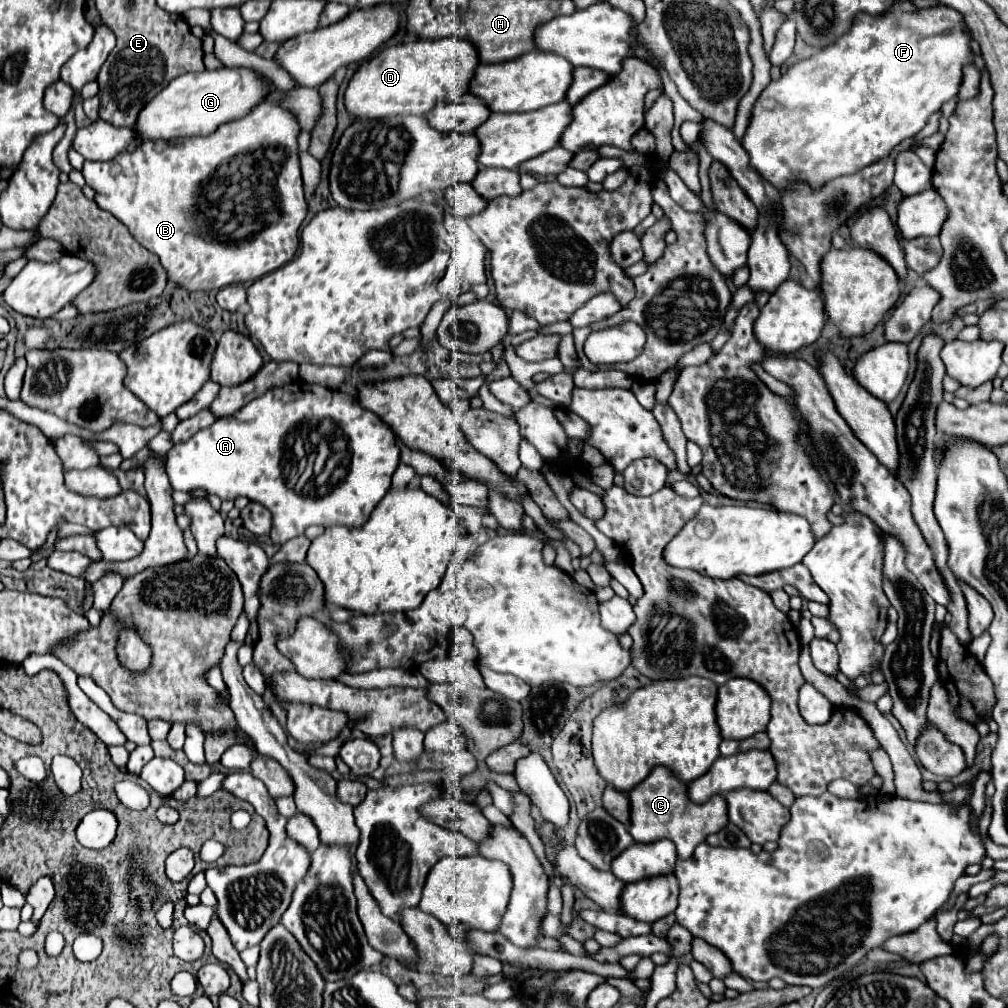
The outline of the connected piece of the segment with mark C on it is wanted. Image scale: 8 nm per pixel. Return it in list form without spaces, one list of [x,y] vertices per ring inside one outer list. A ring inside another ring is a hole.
[[[654,767],[650,775],[638,783],[630,793],[630,827],[628,833],[636,843],[654,843],[658,839],[670,839],[676,845],[680,859],[690,859],[694,847],[700,845],[710,833],[718,833],[728,823],[726,801],[714,795],[710,801],[696,805],[688,799],[686,785],[678,783],[666,767]]]

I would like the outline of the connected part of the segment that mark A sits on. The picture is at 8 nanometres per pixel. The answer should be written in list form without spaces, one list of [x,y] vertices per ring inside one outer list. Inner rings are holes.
[[[294,381],[286,387],[274,387],[264,395],[246,403],[240,411],[220,417],[214,425],[198,431],[188,441],[178,443],[166,455],[166,473],[178,491],[202,487],[222,500],[248,497],[262,503],[272,513],[270,539],[276,545],[290,541],[304,533],[308,525],[364,525],[374,507],[390,489],[390,479],[400,463],[400,447],[396,445],[394,431],[374,413],[362,409],[360,401],[346,391]],[[328,445],[330,455],[320,475],[306,469],[306,461],[314,461],[318,447]]]

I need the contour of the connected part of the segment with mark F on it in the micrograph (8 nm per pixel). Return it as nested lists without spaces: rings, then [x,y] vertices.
[[[944,3],[902,11],[900,15],[894,11],[882,15],[858,13],[852,19],[852,27],[832,45],[792,65],[778,81],[770,81],[760,93],[746,137],[742,139],[742,147],[750,153],[750,165],[778,191],[784,191],[788,181],[794,179],[806,179],[812,187],[820,187],[838,175],[852,175],[884,159],[892,147],[920,133],[928,117],[958,95],[964,67],[974,61],[970,39],[972,33],[962,13]]]

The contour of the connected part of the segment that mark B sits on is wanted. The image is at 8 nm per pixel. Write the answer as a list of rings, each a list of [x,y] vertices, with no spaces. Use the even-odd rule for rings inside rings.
[[[262,103],[262,105],[254,107],[246,117],[236,119],[236,121],[228,121],[206,137],[178,139],[178,141],[170,141],[170,143],[166,143],[166,141],[142,143],[134,151],[122,151],[120,155],[116,155],[110,161],[84,161],[82,175],[84,175],[86,183],[96,193],[96,197],[94,197],[96,205],[100,209],[108,211],[110,215],[114,215],[118,221],[122,221],[140,245],[144,245],[148,251],[152,251],[160,257],[160,263],[168,273],[168,283],[180,285],[188,291],[212,291],[212,289],[218,291],[218,289],[232,285],[232,283],[256,281],[258,277],[268,275],[270,271],[276,271],[278,267],[282,267],[294,259],[298,245],[300,245],[296,233],[306,217],[306,199],[304,199],[304,191],[302,191],[302,173],[300,173],[300,163],[298,163],[298,141],[296,141],[298,131],[300,131],[300,127],[298,127],[294,115],[290,115],[290,111],[286,111],[278,105],[272,105],[272,103]],[[232,163],[238,163],[240,171],[232,171],[230,169]],[[252,169],[256,171],[256,175],[246,173]]]

